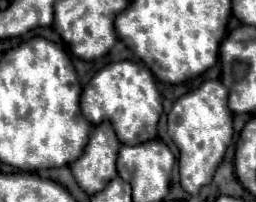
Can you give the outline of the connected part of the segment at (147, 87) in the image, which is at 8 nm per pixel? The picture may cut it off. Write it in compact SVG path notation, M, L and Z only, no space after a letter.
M122 60L104 66L82 92L82 114L90 124L100 124L104 120L112 122L116 136L122 144L144 144L156 138L156 126L162 114L160 92L156 88L152 72L142 62Z

